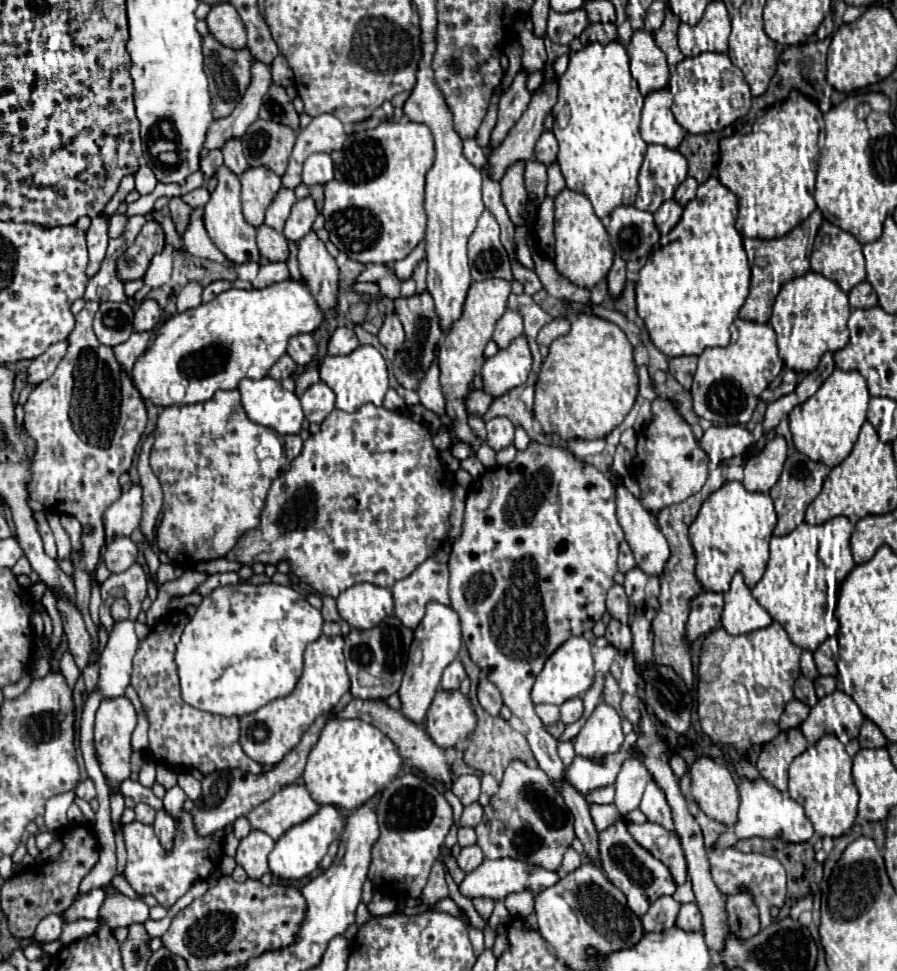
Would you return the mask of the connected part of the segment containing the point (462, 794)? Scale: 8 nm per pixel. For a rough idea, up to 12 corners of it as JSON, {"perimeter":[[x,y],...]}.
{"perimeter":[[461,775],[451,791],[463,805],[475,803],[481,793],[477,775]]}

